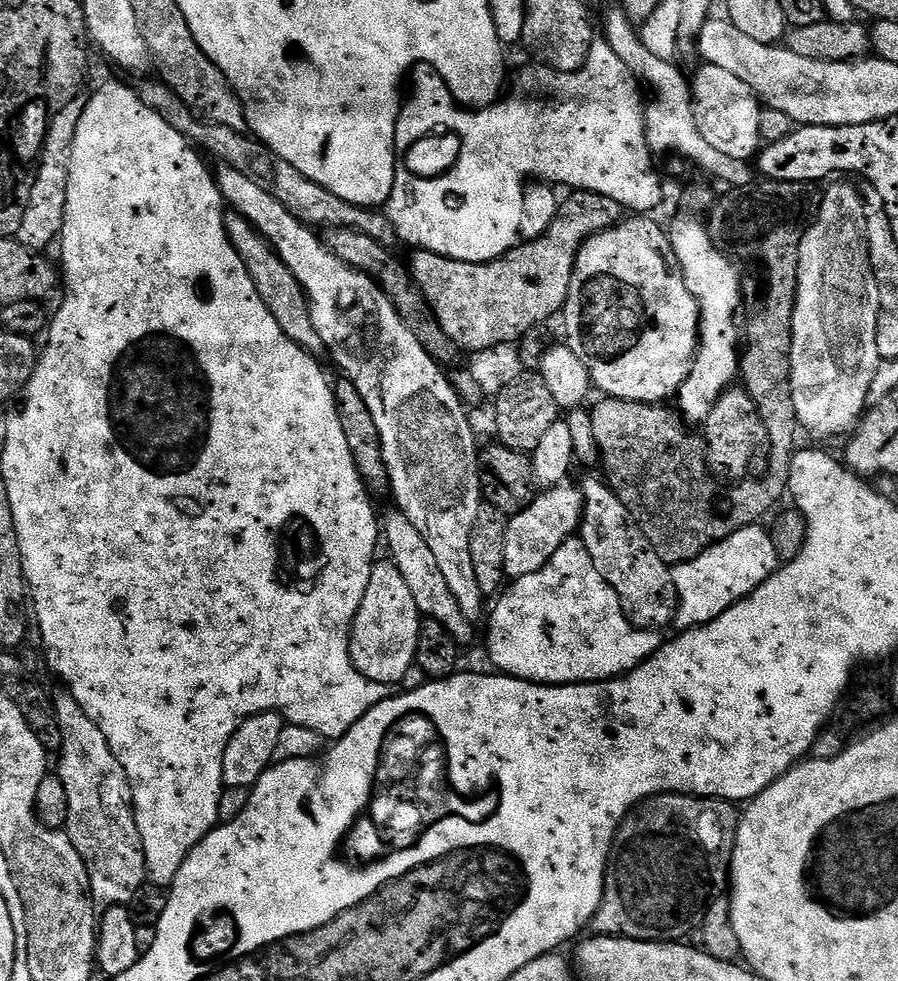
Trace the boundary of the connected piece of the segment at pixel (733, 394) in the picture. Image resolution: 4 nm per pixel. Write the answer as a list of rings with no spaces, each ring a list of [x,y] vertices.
[[[733,386],[723,392],[702,425],[702,435],[708,453],[708,468],[712,475],[721,482],[743,481],[751,473],[748,471],[752,468],[756,447],[765,439],[759,406],[752,395],[740,386]]]

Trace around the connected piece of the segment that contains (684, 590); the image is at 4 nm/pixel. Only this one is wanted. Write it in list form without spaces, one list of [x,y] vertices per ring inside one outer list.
[[[751,524],[740,528],[730,538],[710,546],[698,558],[690,562],[673,565],[672,577],[680,606],[676,610],[675,627],[681,631],[704,627],[718,614],[722,614],[732,604],[748,596],[766,578],[770,578],[781,567],[778,550],[774,550],[772,533],[760,524]]]

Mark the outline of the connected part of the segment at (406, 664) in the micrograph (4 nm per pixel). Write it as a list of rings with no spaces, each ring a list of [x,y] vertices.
[[[391,562],[373,564],[370,586],[366,586],[362,606],[354,618],[348,638],[350,658],[358,674],[362,674],[370,682],[399,685],[406,670],[416,664],[421,623],[422,617],[406,586],[406,578],[402,578],[396,565]]]

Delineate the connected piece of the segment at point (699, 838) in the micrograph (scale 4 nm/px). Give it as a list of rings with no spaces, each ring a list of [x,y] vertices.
[[[670,792],[663,796],[649,796],[635,810],[628,813],[627,818],[616,832],[616,840],[612,844],[612,855],[608,857],[608,868],[604,872],[604,897],[600,909],[596,912],[590,928],[597,936],[625,936],[635,940],[653,940],[654,942],[683,941],[688,935],[695,933],[704,921],[704,915],[714,898],[725,895],[730,884],[732,867],[732,847],[736,844],[736,831],[740,825],[737,805],[731,800],[718,800],[710,796],[686,796],[679,792]]]

